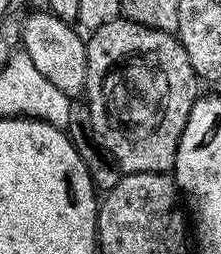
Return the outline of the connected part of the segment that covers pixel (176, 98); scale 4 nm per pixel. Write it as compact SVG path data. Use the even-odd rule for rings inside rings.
M121 16L89 33L85 43L87 78L84 101L89 110L94 110L94 104L98 104L98 120L106 116L106 96L102 96L102 88L98 88L98 84L102 84L102 76L106 76L106 68L110 68L110 64L114 64L114 60L118 60L122 52L134 52L134 48L138 48L138 52L146 52L146 56L154 56L154 60L158 60L158 64L166 68L166 76L170 76L170 104L166 104L166 120L162 120L162 128L158 128L158 132L154 132L150 140L142 140L142 148L146 148L146 156L122 156L119 168L124 174L169 171L173 167L180 134L184 130L188 114L191 113L191 108L200 95L200 89L198 89L200 79L195 74L186 50L177 35L146 27ZM150 148L154 148L154 156L150 156Z

